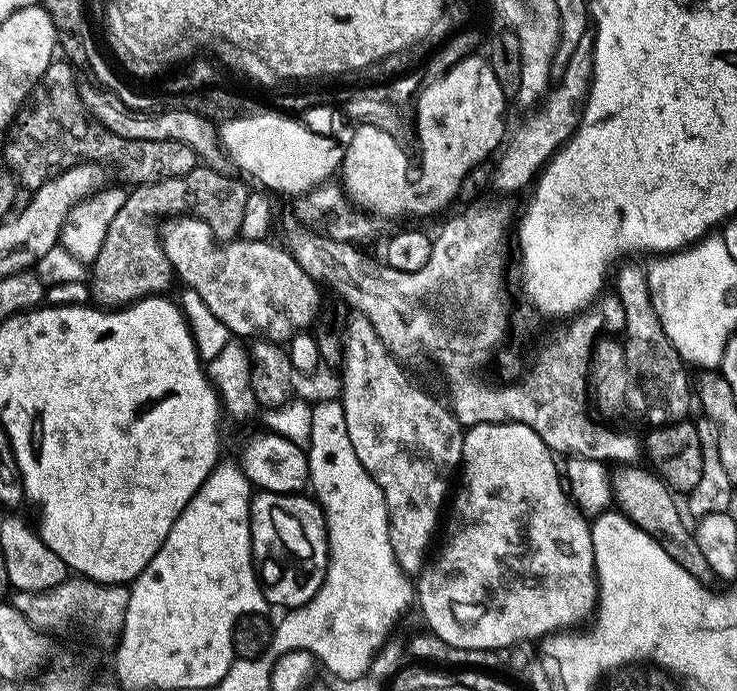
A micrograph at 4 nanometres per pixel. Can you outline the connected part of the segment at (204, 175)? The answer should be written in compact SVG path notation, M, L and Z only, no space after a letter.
M197 166L193 172L188 172L184 176L175 176L174 178L166 178L165 180L155 180L153 184L138 184L135 185L128 192L128 197L126 198L126 203L122 206L122 210L118 210L118 215L114 218L114 222L110 222L110 230L106 230L106 242L102 242L102 250L98 250L98 258L92 261L90 265L90 296L97 305L103 306L108 310L117 310L119 308L125 307L129 304L136 303L137 300L143 300L146 296L159 296L161 294L167 293L168 287L171 286L172 280L174 284L174 273L170 262L166 258L164 253L164 245L162 243L161 233L158 231L158 224L156 228L156 216L168 216L164 218L180 218L185 214L189 216L195 216L198 220L205 220L210 226L212 235L216 237L217 241L220 242L231 242L240 236L240 227L242 226L242 213L246 210L246 198L248 197L250 188L249 185L243 184L245 181L243 179L235 180L234 177L228 176L227 171L215 172L213 168L207 166Z

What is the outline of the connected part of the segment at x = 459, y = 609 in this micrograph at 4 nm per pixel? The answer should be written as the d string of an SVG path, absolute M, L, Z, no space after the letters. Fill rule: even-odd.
M473 424L464 433L464 441L462 442L462 458L460 459L460 467L458 469L458 480L461 480L460 489L456 492L456 501L452 504L452 517L448 520L448 533L444 536L444 545L440 548L436 560L429 559L424 567L418 573L418 579L414 584L414 596L418 601L418 608L424 611L424 620L429 624L431 635L438 637L442 642L446 642L450 646L458 646L462 650L490 650L491 648L510 648L514 644L523 644L525 642L536 642L539 636L548 636L559 633L561 630L569 629L584 614L591 613L591 610L598 602L598 585L596 582L596 559L594 558L594 546L592 545L592 530L590 527L589 517L585 516L579 508L576 507L575 500L572 499L565 481L562 479L562 472L556 469L557 457L551 448L546 446L546 442L542 442L542 438L538 438L538 434L534 434L534 430L530 430L530 426L525 424Z

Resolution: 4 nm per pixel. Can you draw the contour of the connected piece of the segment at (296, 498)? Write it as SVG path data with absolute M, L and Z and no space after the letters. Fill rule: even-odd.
M257 491L250 509L252 558L256 565L264 597L269 605L289 610L302 607L315 596L328 569L328 530L324 527L324 509L304 494L278 494Z

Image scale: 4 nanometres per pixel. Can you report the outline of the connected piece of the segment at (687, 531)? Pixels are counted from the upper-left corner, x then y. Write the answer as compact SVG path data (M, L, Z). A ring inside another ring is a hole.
M638 464L617 465L610 474L612 481L612 496L617 509L623 513L632 524L644 530L659 541L663 549L687 573L699 581L709 583L713 579L712 567L699 549L693 529L684 522L683 511L678 510L671 488L654 472L640 468Z

